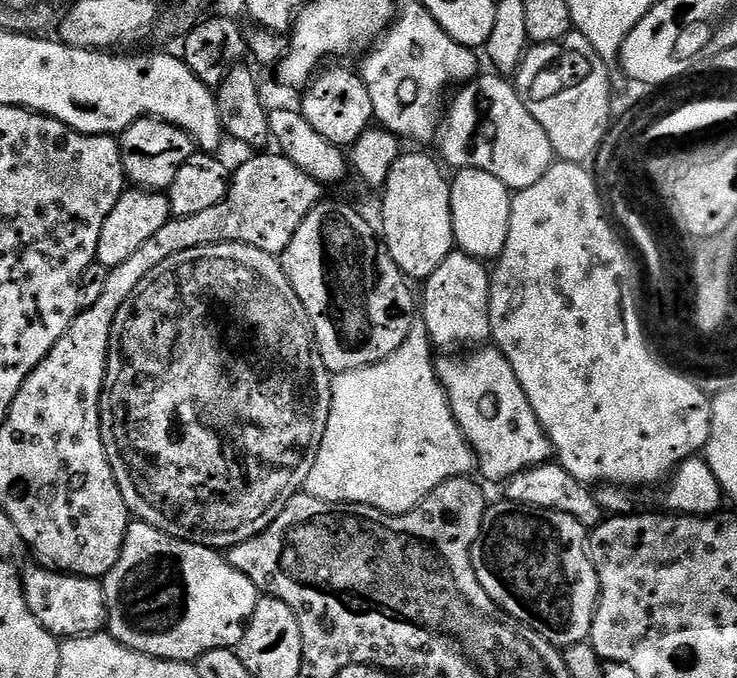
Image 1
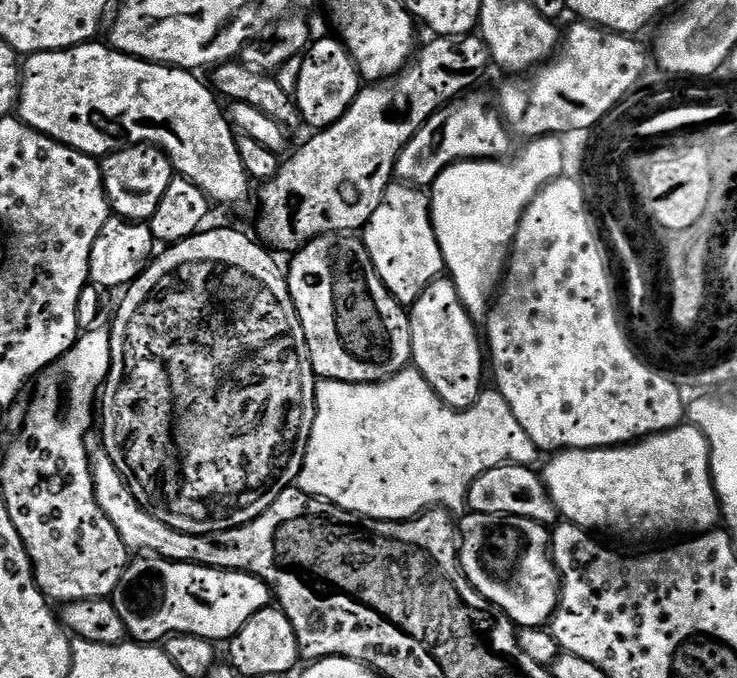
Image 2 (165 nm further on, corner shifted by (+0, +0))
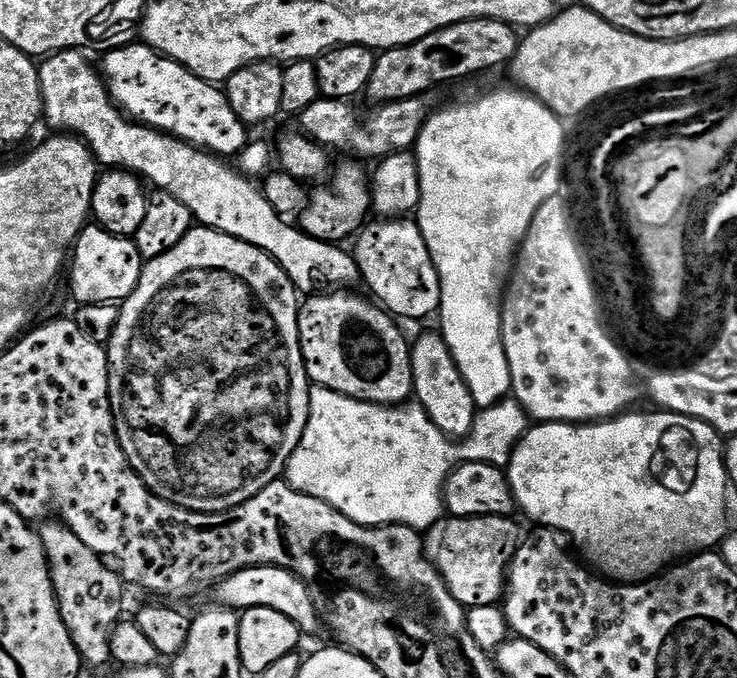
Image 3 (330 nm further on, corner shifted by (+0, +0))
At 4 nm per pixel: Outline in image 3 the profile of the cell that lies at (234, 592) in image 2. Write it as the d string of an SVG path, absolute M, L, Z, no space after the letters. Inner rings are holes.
M263 564L257 568L243 568L232 576L227 576L225 580L219 581L214 591L216 591L217 605L237 610L246 608L278 610L278 614L286 614L290 622L298 625L301 633L321 631L320 613L316 611L316 603L312 600L312 595L308 593L307 586L285 568L275 568L269 564Z

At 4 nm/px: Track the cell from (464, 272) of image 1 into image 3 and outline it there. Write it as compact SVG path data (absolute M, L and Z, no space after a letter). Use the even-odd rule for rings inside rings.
M439 331L424 332L410 344L412 350L412 390L426 414L447 436L463 438L472 430L477 406L470 394L470 386L462 378L450 350Z

